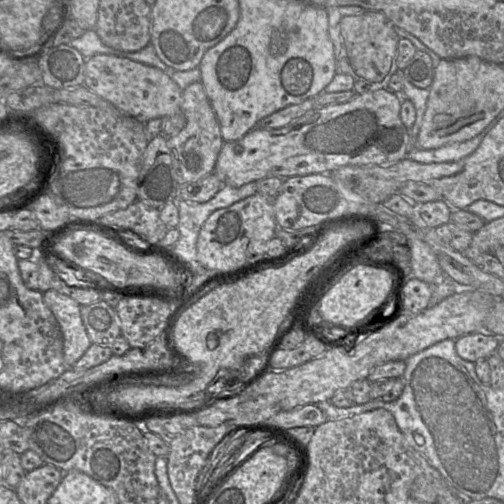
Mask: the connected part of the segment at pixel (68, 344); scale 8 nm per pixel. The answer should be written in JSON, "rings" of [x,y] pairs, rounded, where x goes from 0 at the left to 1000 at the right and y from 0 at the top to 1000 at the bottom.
{"rings":[[[111,575],[85,581],[85,599],[105,621],[125,667],[125,706],[141,730],[181,687],[181,675],[161,631],[161,607]]]}

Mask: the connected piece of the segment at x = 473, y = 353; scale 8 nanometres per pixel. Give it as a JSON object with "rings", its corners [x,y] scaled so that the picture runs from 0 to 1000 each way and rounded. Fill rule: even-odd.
{"rings":[[[938,659],[905,673],[903,694],[917,712],[942,720],[982,700],[992,673],[980,663]]]}

